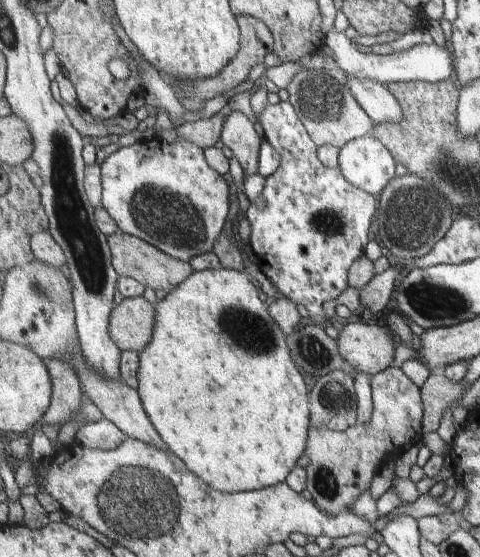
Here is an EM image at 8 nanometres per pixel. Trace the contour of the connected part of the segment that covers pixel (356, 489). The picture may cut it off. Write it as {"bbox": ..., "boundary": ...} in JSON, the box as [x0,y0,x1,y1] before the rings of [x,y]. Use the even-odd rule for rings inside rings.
{"bbox":[306,367,425,515],"boundary":[[[390,367],[385,371],[372,376],[373,385],[373,415],[369,423],[348,427],[346,432],[334,430],[324,425],[312,427],[306,447],[306,456],[309,458],[307,466],[307,491],[312,499],[319,505],[324,513],[339,515],[348,513],[357,503],[357,498],[370,488],[374,476],[390,460],[396,460],[408,446],[416,444],[423,439],[423,420],[425,417],[425,404],[421,388],[411,379],[403,367]]]}

